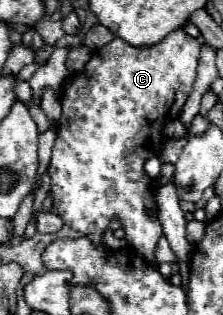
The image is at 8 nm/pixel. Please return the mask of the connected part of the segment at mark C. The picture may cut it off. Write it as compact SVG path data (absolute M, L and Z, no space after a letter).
M175 29L163 41L143 47L133 47L115 37L111 43L93 53L91 61L81 73L69 77L63 87L63 115L57 123L57 141L49 163L53 207L57 207L57 215L61 215L63 223L99 243L103 241L103 231L109 227L109 223L119 219L125 229L125 241L145 261L155 265L155 245L163 231L159 219L147 215L147 211L155 207L155 197L151 179L143 171L143 163L159 153L165 125L177 119L181 113L195 83L199 51L199 39L189 37L183 29Z

